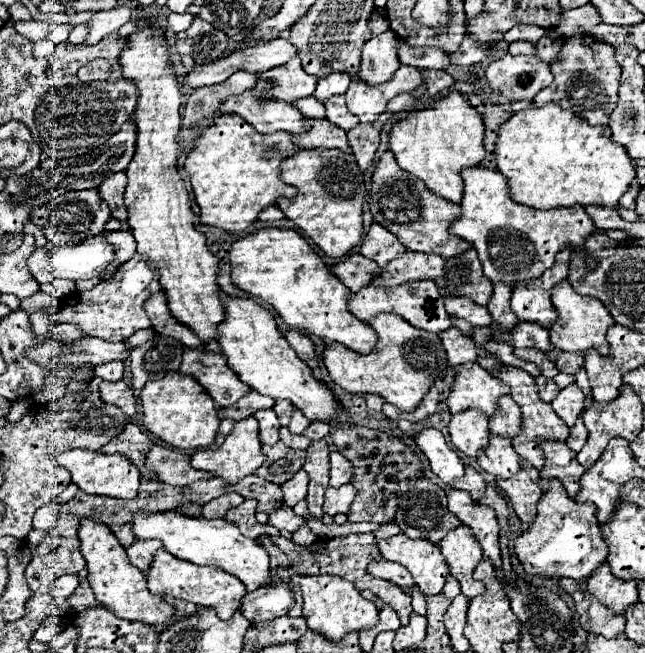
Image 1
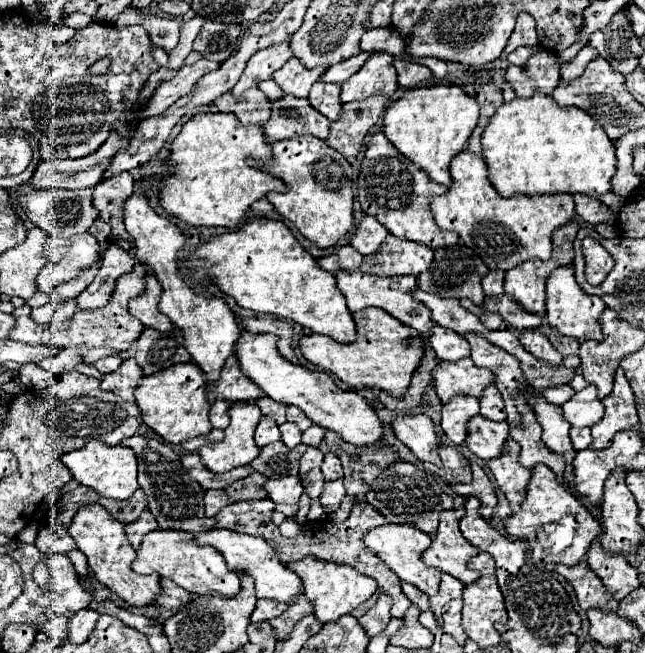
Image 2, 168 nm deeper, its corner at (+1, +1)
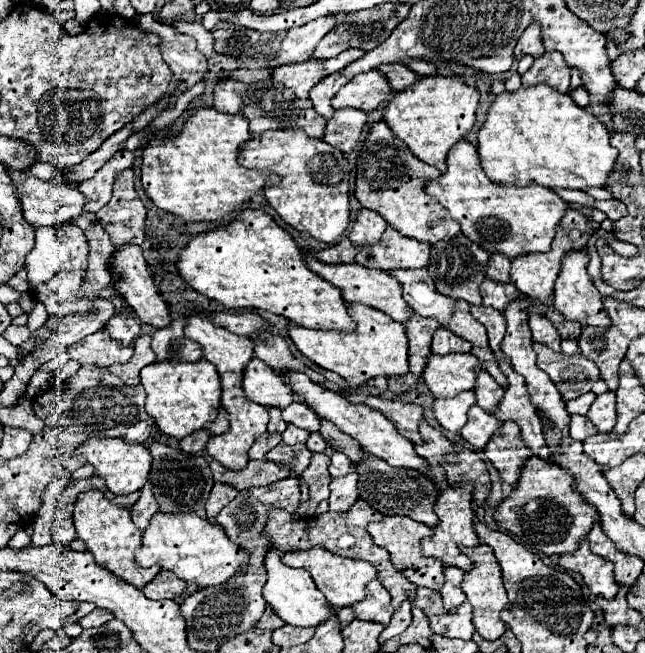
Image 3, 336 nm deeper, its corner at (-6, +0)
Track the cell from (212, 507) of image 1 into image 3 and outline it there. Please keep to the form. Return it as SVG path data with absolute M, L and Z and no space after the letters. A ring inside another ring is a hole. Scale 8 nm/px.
M215 484L211 494L209 494L209 500L205 504L205 510L207 510L207 518L213 522L215 516L221 512L221 508L225 504L229 504L233 498L237 496L237 490L229 484Z

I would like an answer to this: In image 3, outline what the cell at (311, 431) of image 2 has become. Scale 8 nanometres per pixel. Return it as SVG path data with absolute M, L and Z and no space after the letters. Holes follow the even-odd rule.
M313 432L313 434L307 438L305 446L307 446L311 452L323 452L323 450L327 448L327 442L319 436L319 432Z

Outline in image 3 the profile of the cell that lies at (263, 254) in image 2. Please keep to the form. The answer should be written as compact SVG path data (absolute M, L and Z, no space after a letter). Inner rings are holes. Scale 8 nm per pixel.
M247 208L227 226L219 226L215 230L207 230L203 234L193 236L189 244L181 250L175 266L185 284L189 284L199 294L205 294L207 298L221 302L227 308L261 308L273 314L281 314L293 324L317 330L347 332L355 328L355 322L347 314L347 304L343 302L339 288L327 284L323 278L319 278L315 272L307 268L295 240L267 212Z

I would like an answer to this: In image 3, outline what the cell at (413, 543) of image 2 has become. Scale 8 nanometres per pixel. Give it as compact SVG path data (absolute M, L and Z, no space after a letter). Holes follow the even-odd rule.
M387 516L379 522L371 522L367 532L371 534L371 538L377 546L387 548L395 570L399 570L409 582L413 582L415 586L425 586L425 588L433 588L433 590L439 590L443 586L443 564L441 564L441 560L429 558L421 552L421 538L431 536L431 532L433 532L429 526L415 522L407 516Z

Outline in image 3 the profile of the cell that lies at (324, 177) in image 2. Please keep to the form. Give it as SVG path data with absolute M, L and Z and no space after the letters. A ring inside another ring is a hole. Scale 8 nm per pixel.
M267 130L259 138L253 136L245 144L239 146L237 160L245 168L269 168L271 172L279 174L281 180L277 184L267 184L263 188L263 194L267 202L275 208L275 212L297 232L305 232L313 236L315 240L333 244L337 242L347 226L349 226L349 180L351 180L351 170L347 158L337 150L331 148L331 144L319 140L319 138L309 138L303 130Z

